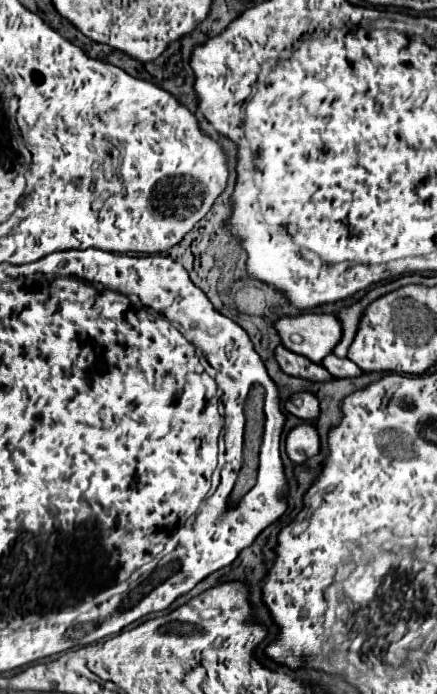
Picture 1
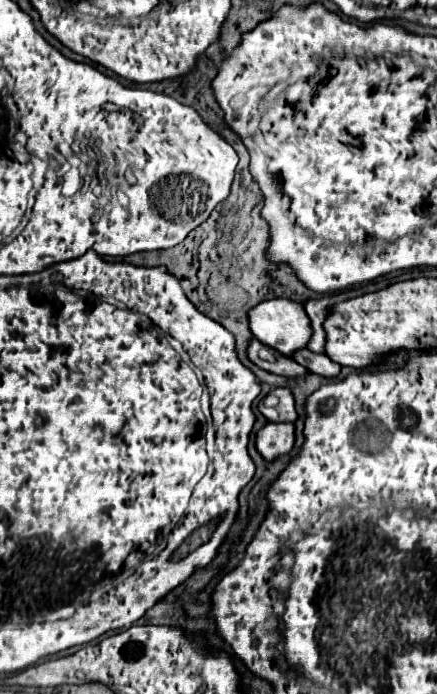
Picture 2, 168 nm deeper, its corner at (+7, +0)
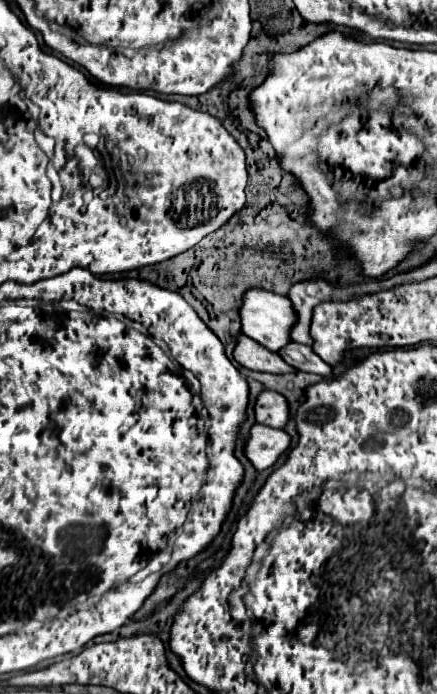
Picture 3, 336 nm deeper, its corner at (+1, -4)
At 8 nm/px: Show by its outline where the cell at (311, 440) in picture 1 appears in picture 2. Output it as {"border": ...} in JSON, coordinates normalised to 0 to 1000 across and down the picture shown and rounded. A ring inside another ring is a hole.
{"border":[[[611,608],[584,628],[584,646],[588,651],[611,663],[629,663],[643,654],[666,651],[675,640],[675,614],[670,611],[625,611]]]}

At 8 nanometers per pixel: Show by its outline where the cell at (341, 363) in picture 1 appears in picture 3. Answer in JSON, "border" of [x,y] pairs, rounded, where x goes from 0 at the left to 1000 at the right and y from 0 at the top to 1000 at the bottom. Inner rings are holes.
{"border":[[[666,493],[657,496],[657,501],[648,501],[648,507],[638,510],[657,524],[666,524],[670,530],[689,533],[689,536],[712,536],[712,539],[730,539],[739,545],[757,545],[762,542],[762,530],[739,522],[712,501]]]}

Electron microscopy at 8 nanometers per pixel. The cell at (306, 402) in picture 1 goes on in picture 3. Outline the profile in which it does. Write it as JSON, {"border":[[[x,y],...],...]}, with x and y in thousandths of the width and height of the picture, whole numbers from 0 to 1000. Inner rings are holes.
{"border":[[[602,562],[584,582],[584,602],[593,611],[620,614],[620,617],[652,617],[661,608],[661,582],[648,568]]]}

